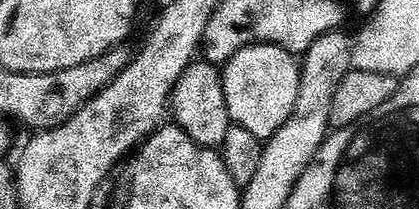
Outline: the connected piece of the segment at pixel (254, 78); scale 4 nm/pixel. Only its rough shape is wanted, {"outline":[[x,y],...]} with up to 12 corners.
{"outline":[[275,44],[222,69],[231,123],[268,141],[297,106],[300,61]]}

